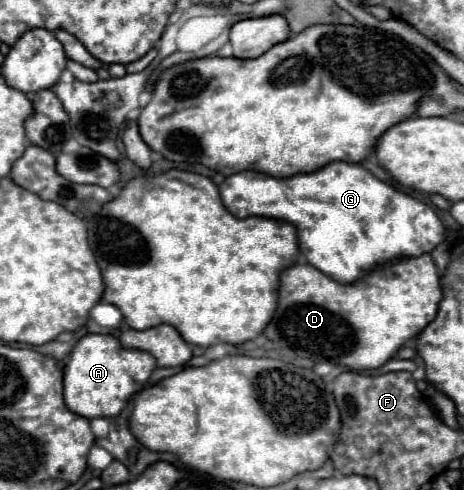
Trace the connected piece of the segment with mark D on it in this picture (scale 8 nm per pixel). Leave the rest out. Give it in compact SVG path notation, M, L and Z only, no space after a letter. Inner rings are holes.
M429 254L397 258L373 268L353 284L341 284L311 264L293 264L279 274L279 300L265 336L313 362L327 360L353 370L383 366L435 316L441 302L439 274ZM355 322L355 348L353 324Z

